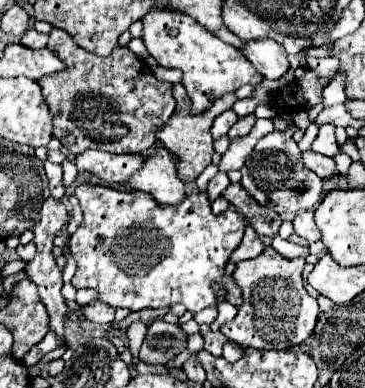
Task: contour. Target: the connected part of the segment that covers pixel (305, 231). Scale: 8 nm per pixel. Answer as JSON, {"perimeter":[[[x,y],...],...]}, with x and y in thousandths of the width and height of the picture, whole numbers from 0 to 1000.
{"perimeter":[[[838,541],[838,546],[816,552],[805,562],[805,593],[811,593],[811,603],[822,603],[827,613],[838,613],[849,624],[871,624],[877,619],[877,593],[860,572],[860,541]]]}

